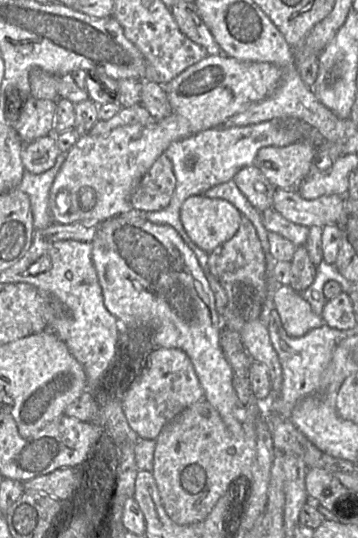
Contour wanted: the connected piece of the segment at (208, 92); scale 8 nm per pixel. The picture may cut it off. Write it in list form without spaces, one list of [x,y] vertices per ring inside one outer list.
[[[225,54],[208,55],[197,64],[190,66],[164,86],[171,105],[169,116],[147,126],[126,125],[112,130],[108,135],[95,137],[83,135],[79,138],[69,150],[50,189],[49,208],[53,223],[81,223],[85,226],[93,226],[127,213],[132,209],[130,197],[134,188],[172,142],[222,126],[230,117],[270,96],[276,89],[280,78],[281,70],[273,64],[240,61]]]

